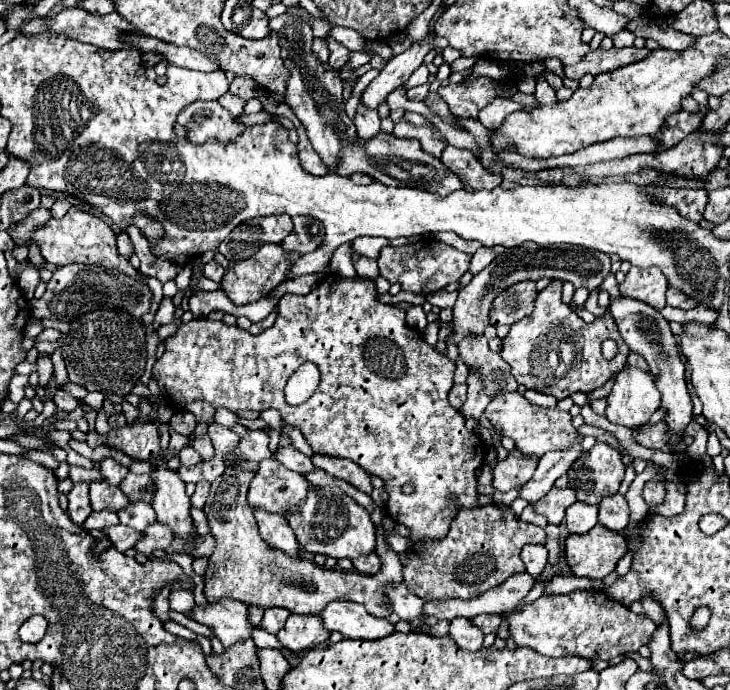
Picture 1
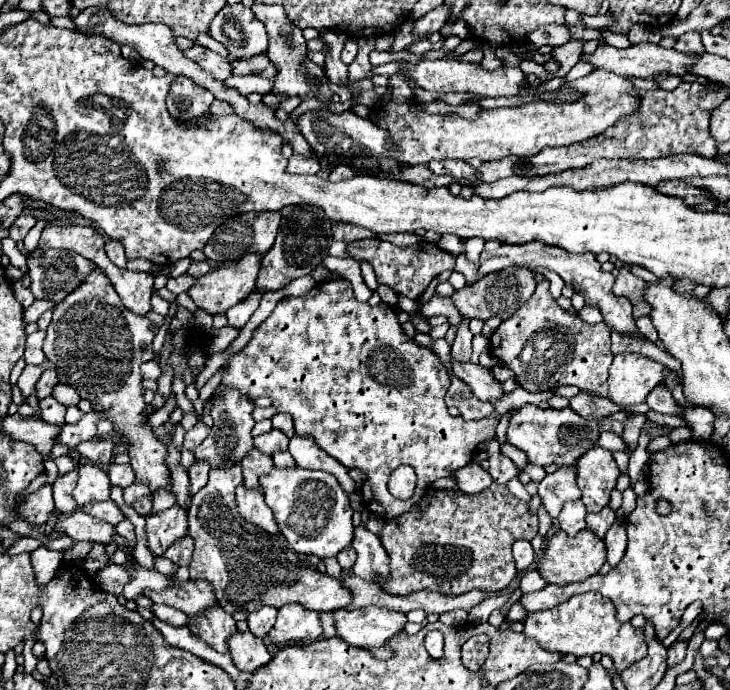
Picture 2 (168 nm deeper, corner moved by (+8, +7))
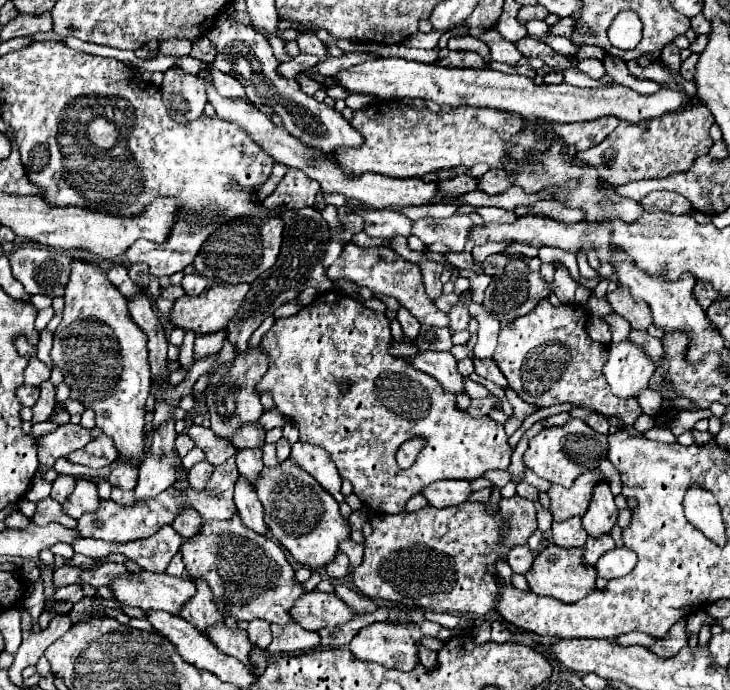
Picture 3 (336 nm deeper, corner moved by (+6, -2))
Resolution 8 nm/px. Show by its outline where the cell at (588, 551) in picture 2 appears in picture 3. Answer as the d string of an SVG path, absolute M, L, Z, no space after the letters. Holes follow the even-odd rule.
M547 546L533 562L531 570L525 574L529 588L539 596L553 596L557 600L563 600L567 604L573 604L581 600L585 594L591 594L595 590L597 570L591 564L585 564L583 560L585 552L583 548L561 548L561 546Z

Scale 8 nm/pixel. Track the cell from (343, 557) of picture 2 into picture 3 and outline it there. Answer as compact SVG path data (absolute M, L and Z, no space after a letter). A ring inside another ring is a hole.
M337 554L337 560L333 560L333 564L329 564L329 568L325 568L329 578L347 578L349 576L349 558L345 554Z

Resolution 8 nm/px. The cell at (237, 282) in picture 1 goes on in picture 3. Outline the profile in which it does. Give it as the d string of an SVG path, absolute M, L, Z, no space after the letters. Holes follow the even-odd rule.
M215 284L207 290L207 294L203 292L199 296L183 296L175 300L171 312L171 324L183 330L195 330L197 334L211 334L225 330L227 322L233 318L233 312L237 312L237 308L243 304L249 288L251 284Z

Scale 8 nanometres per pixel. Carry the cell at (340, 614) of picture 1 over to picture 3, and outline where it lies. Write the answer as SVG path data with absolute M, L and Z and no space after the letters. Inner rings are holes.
M375 622L357 632L349 642L357 660L375 662L385 668L409 670L417 664L417 644L405 626Z

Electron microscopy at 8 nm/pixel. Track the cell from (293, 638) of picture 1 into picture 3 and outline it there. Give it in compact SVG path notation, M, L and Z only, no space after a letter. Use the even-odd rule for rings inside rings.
M291 622L291 624L273 624L271 626L273 632L273 642L269 644L269 652L273 656L277 654L297 654L297 652L309 652L313 648L319 646L321 638L319 632L311 632L301 628L299 624Z

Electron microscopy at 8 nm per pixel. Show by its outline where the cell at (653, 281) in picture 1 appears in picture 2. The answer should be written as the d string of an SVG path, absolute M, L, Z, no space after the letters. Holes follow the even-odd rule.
M621 267L619 271L619 277L615 279L615 285L613 285L613 293L617 297L627 297L631 303L633 303L633 317L643 317L643 315L649 315L651 313L651 307L649 303L643 303L643 293L645 293L645 281L635 277L629 267Z

